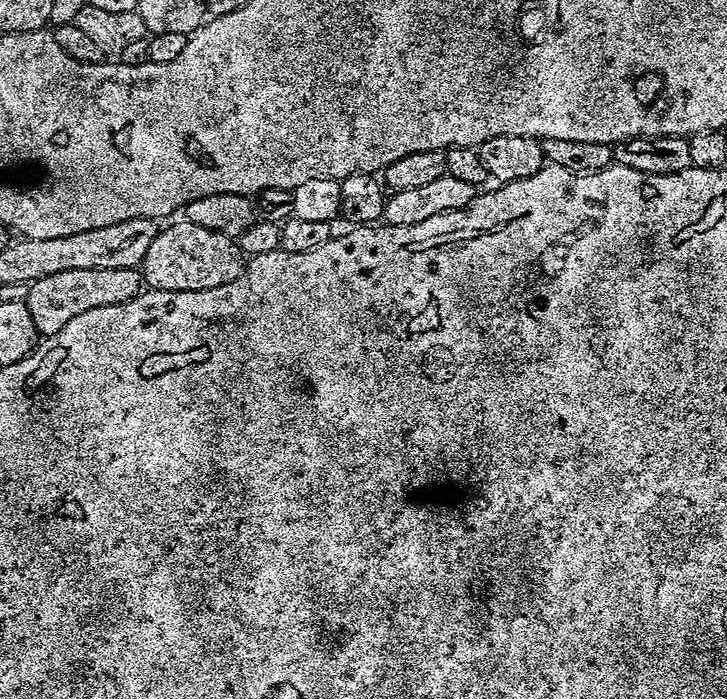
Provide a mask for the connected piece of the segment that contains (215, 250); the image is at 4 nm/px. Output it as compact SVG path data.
M180 218L169 228L161 227L150 250L146 250L142 265L142 280L148 288L167 292L186 290L210 290L214 286L226 286L244 273L246 257L239 243L225 232L206 230L206 226L194 226L194 222Z

